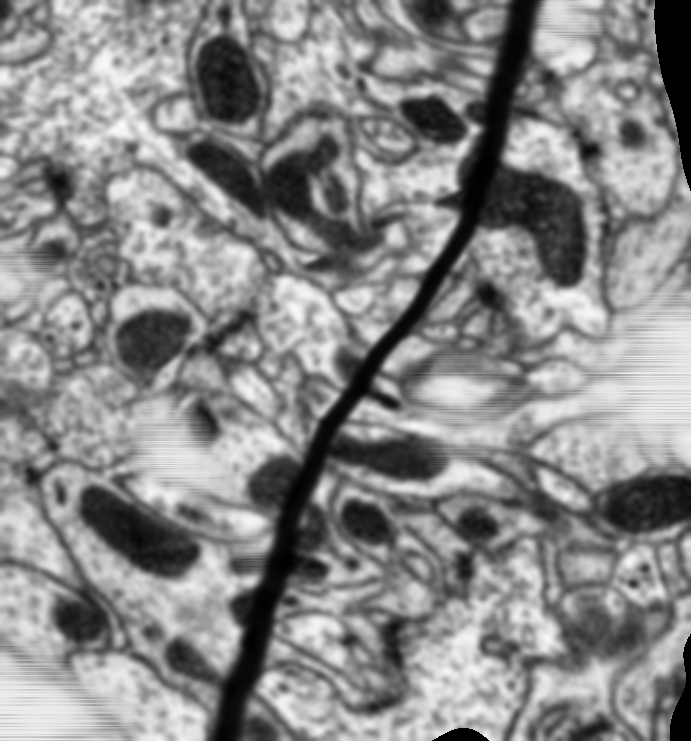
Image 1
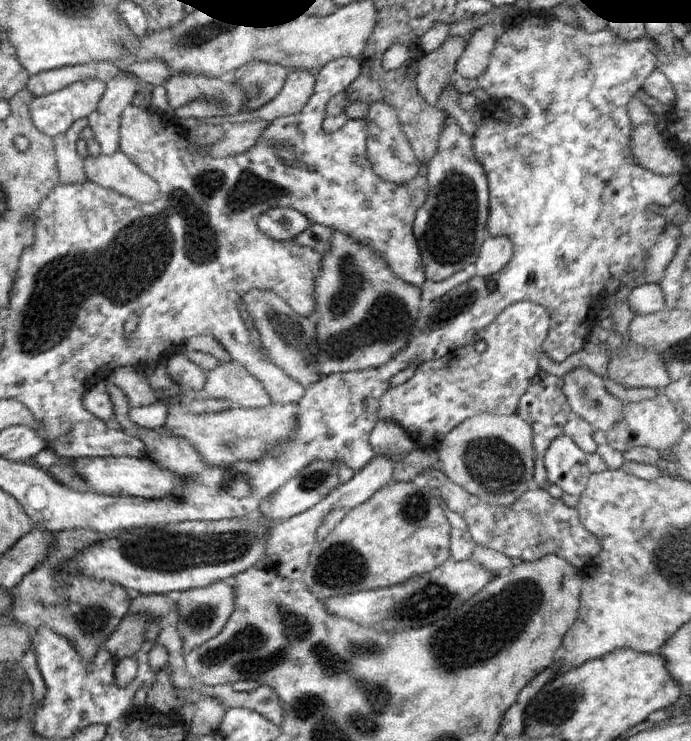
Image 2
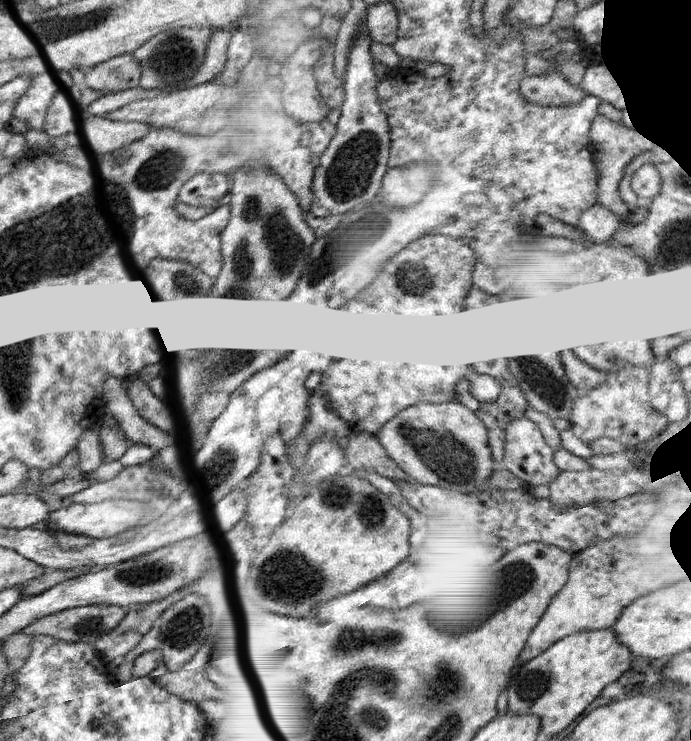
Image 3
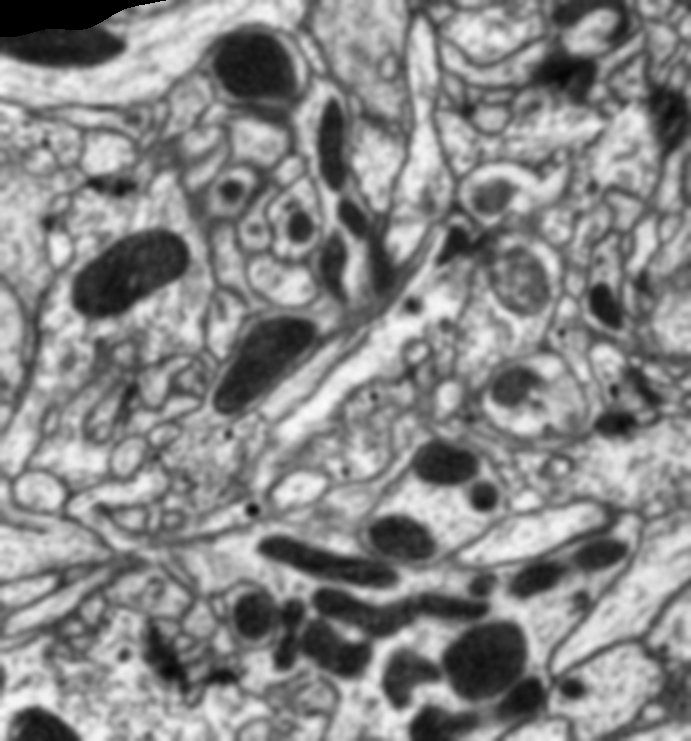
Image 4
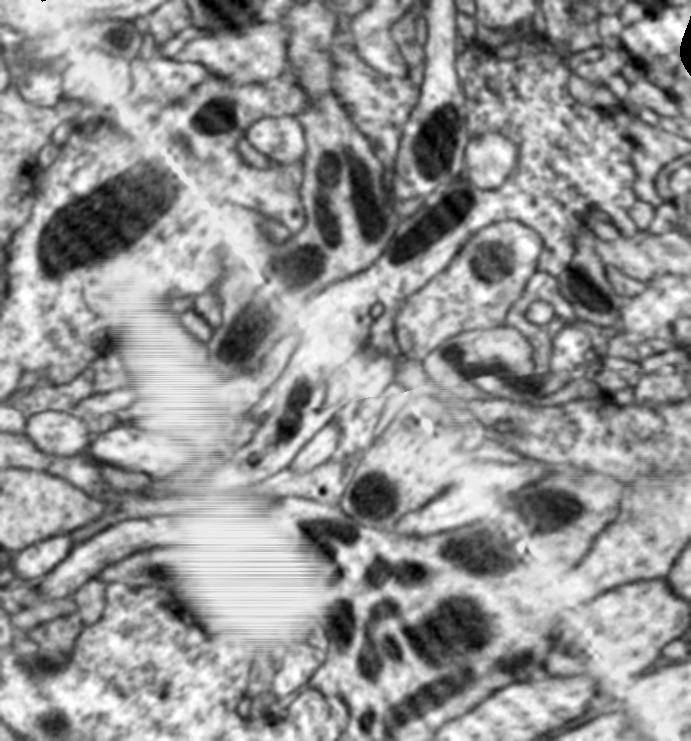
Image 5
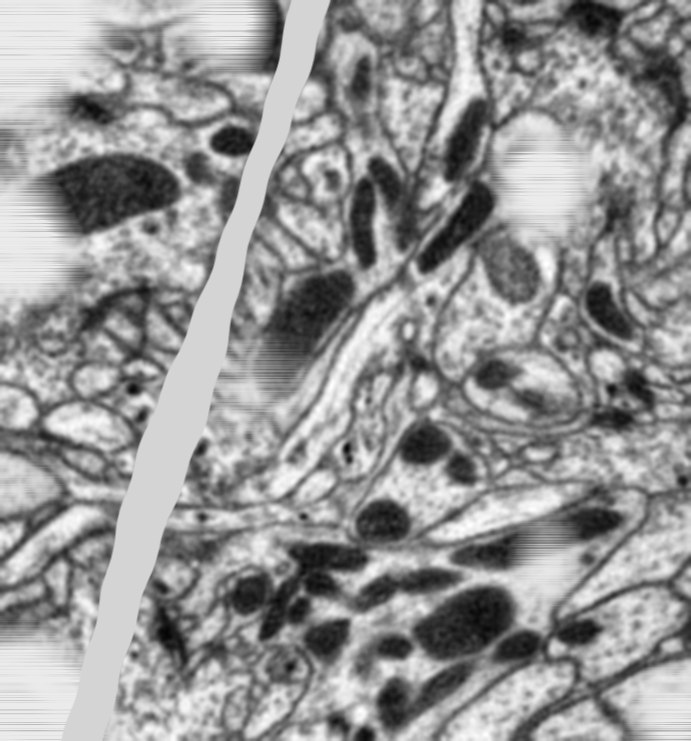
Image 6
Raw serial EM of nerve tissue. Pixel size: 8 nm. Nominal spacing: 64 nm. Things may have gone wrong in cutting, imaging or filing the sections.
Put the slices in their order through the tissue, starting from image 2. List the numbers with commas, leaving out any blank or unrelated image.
2, 1, 3, 5, 6, 4

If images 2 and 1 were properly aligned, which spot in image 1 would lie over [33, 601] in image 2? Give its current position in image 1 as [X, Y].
[545, 517]

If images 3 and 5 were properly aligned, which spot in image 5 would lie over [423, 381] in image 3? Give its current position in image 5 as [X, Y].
[480, 312]

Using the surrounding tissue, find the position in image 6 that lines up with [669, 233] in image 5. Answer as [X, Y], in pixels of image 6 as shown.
[689, 251]

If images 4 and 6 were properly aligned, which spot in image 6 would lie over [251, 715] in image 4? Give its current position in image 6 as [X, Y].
[237, 684]

